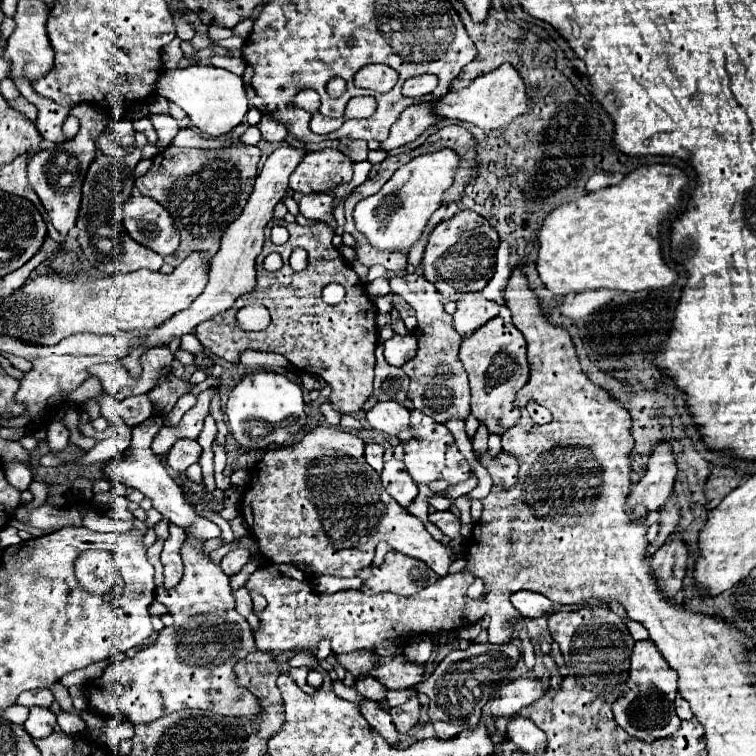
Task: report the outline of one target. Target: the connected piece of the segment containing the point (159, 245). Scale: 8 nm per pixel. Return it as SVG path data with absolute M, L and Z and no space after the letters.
M132 196L122 208L122 224L130 238L138 244L158 252L160 256L172 254L180 244L180 232L174 226L168 210L148 196Z

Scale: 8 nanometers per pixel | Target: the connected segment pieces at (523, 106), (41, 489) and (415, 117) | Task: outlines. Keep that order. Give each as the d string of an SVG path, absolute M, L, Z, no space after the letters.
M502 64L494 72L478 76L462 90L450 88L448 94L442 96L434 106L436 116L470 122L482 130L494 130L494 128L508 126L512 122L512 118L524 114L526 110L528 110L528 98L526 98L524 80L510 64Z
M33 480L29 488L33 494L33 500L26 507L32 509L42 505L47 499L49 487L49 484L45 482Z
M424 102L424 104L406 108L400 114L400 118L392 124L390 136L384 142L380 142L380 150L390 152L394 148L400 148L400 146L416 140L426 128L430 128L432 122L436 120L436 116L432 114L432 104L434 102Z

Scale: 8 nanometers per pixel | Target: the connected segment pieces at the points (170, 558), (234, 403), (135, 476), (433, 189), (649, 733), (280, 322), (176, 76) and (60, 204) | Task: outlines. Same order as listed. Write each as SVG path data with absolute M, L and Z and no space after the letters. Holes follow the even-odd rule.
M173 523L169 524L169 537L164 542L164 550L162 550L162 562L164 562L164 588L174 588L180 578L182 578L182 556L180 556L180 546L184 542L186 534L180 532L180 528L176 528Z
M252 370L230 390L228 412L230 430L234 438L248 448L270 448L292 444L306 424L302 388L284 374L272 370Z
M152 416L150 420L146 420L144 424L132 428L132 444L128 446L126 452L118 454L108 466L106 466L106 474L112 482L120 482L128 488L136 488L140 490L146 498L152 500L152 506L170 522L174 522L176 526L184 528L190 536L196 536L196 538L202 538L202 540L209 540L212 538L220 537L220 528L210 522L208 518L202 518L196 514L194 506L190 506L184 498L184 492L182 488L172 480L172 476L168 474L166 466L162 464L162 456L154 454L150 444L152 444L152 438L156 436L156 432L160 430L162 426L162 418L160 416Z
M440 150L414 158L410 164L398 168L394 176L382 186L382 190L356 204L354 222L356 228L378 250L402 250L408 252L420 238L428 218L440 208L444 192L452 186L460 156L452 150Z
M650 640L636 642L630 656L630 676L626 680L624 692L612 704L614 720L624 728L632 738L652 742L658 738L668 738L680 728L680 718L676 716L674 700L678 696L676 672L668 668L668 662L660 656L658 648Z
M272 218L266 226L266 242L256 260L256 286L252 292L240 296L234 306L210 320L202 322L196 328L196 338L204 346L206 352L220 356L228 362L238 362L240 354L248 348L262 350L262 352L276 352L288 358L290 364L300 368L302 372L314 374L324 378L330 384L330 404L340 414L354 414L362 408L366 398L372 394L372 380L374 380L374 348L378 342L378 326L376 326L376 306L364 294L364 290L352 290L362 286L358 274L350 268L350 264L340 256L338 248L334 248L332 238L334 230L324 224L316 222L312 226L300 224L284 224L290 232L286 244L276 246L270 242L270 228L278 224ZM294 248L304 248L308 254L308 266L302 272L294 272L290 268L290 254ZM272 252L278 252L284 260L278 272L264 270L264 258ZM330 282L342 284L348 288L346 296L340 304L326 304L322 300L322 288ZM246 304L262 304L270 312L270 324L262 332L244 332L236 324L236 312Z
M192 64L184 70L180 70L180 68L166 70L158 78L156 88L158 88L160 96L178 104L200 132L214 136L214 138L224 136L234 126L242 124L242 120L248 112L248 98L246 98L244 80L228 70L222 70L222 68Z
M78 104L71 109L69 114L79 120L80 132L76 134L76 138L64 144L56 144L54 150L42 150L34 154L28 162L28 180L34 192L38 194L42 206L46 208L50 222L62 236L66 236L68 230L76 224L76 216L80 210L82 186L70 186L70 184L80 184L84 180L86 170L90 162L94 160L94 152L96 152L94 142L108 124L108 118L96 104Z

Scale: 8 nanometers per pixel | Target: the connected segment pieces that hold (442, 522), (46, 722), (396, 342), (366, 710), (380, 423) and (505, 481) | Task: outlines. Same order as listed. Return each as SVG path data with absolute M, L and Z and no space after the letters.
M432 512L428 516L428 522L432 522L436 528L440 528L446 536L456 538L460 536L460 518L454 516L452 512Z
M32 706L30 714L28 714L28 720L24 722L24 730L32 738L50 736L54 726L56 726L56 716L48 708L40 708L40 706Z
M414 334L392 336L390 340L384 342L384 356L392 366L406 364L408 360L412 360L412 356L416 356L416 336Z
M366 700L366 702L360 706L360 712L362 712L362 716L368 720L368 724L372 724L372 728L374 728L390 746L398 746L400 734L398 734L398 730L394 728L394 722L392 722L390 714L388 714L386 710L382 710L382 708L378 706L378 702Z
M386 400L386 402L378 402L370 412L366 412L366 420L370 428L396 436L398 432L408 428L410 412L404 406L400 406L398 402Z
M502 451L492 459L486 452L478 460L488 470L494 484L501 483L504 488L510 488L517 482L519 466L515 456Z

